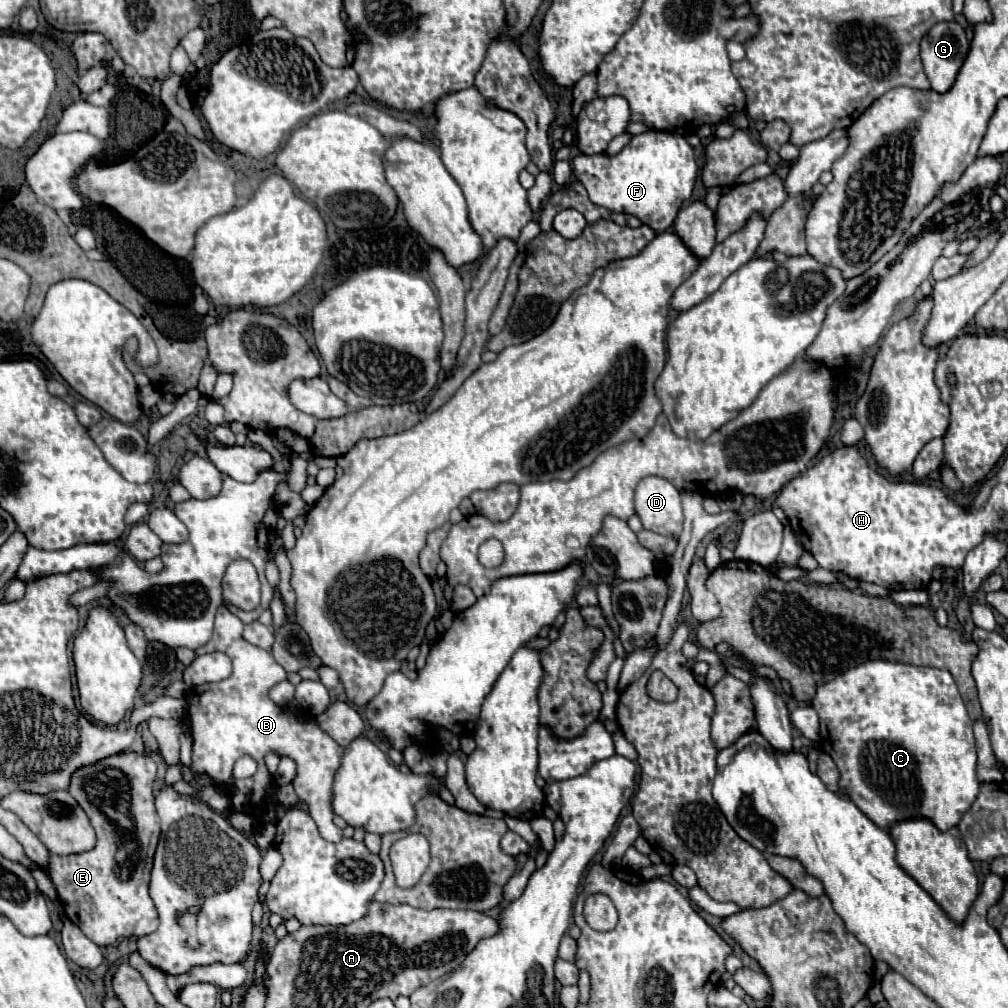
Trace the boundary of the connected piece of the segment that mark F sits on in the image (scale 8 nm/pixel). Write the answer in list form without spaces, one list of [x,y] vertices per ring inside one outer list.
[[[644,132],[630,140],[618,154],[578,154],[574,158],[574,176],[584,184],[594,204],[612,212],[636,216],[654,232],[664,232],[672,226],[680,206],[692,196],[698,176],[694,152],[684,136],[670,132]]]

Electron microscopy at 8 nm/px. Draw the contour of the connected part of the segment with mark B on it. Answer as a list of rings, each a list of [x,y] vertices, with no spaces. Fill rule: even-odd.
[[[220,606],[216,612],[216,624],[214,624],[214,636],[208,644],[196,650],[196,654],[208,654],[208,652],[224,652],[230,656],[234,670],[228,676],[228,680],[214,682],[214,684],[202,684],[196,686],[188,698],[188,718],[192,722],[192,768],[198,772],[206,772],[214,784],[236,784],[236,788],[252,788],[252,798],[244,796],[232,798],[232,808],[238,812],[246,812],[254,818],[262,812],[262,802],[266,796],[266,790],[270,790],[272,778],[266,772],[264,756],[268,752],[274,752],[276,756],[290,756],[296,762],[298,776],[294,780],[296,794],[300,802],[308,806],[308,814],[316,822],[320,836],[330,842],[342,840],[342,830],[334,824],[334,812],[332,812],[332,782],[334,774],[340,768],[342,760],[342,746],[338,746],[318,724],[312,716],[304,718],[302,714],[296,714],[288,708],[280,708],[274,704],[268,696],[268,690],[286,680],[286,670],[272,660],[272,654],[246,642],[242,638],[242,620],[234,616],[226,606]],[[242,756],[252,756],[258,762],[258,770],[254,778],[246,780],[234,780],[232,768],[234,762]]]

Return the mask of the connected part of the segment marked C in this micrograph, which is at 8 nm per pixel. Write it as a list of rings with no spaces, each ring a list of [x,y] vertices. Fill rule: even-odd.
[[[868,660],[864,664],[858,664],[850,668],[848,672],[836,676],[834,680],[818,686],[816,696],[812,700],[814,710],[820,716],[820,746],[824,752],[832,756],[840,770],[840,790],[848,792],[854,804],[880,828],[890,828],[898,820],[906,818],[928,818],[932,820],[940,830],[950,830],[954,824],[960,822],[962,814],[972,806],[972,802],[978,796],[980,782],[976,778],[976,746],[974,746],[974,734],[970,728],[970,716],[966,712],[966,706],[962,702],[962,696],[956,688],[954,678],[950,676],[948,670],[938,670],[938,668],[928,668],[928,666],[912,666],[912,664],[902,664],[902,662],[888,662],[888,660]]]

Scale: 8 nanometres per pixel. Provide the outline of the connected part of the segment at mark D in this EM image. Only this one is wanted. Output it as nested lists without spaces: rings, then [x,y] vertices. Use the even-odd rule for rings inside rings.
[[[646,476],[634,496],[636,514],[646,530],[662,536],[678,538],[682,532],[682,500],[680,490],[660,476]]]

